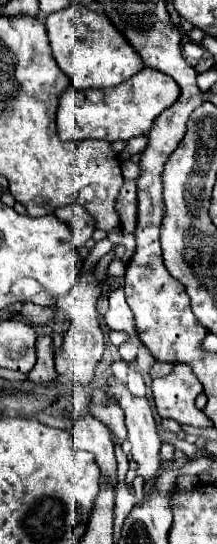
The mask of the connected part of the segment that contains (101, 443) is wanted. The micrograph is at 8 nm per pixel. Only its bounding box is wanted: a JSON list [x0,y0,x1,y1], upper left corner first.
[73,416,117,486]

